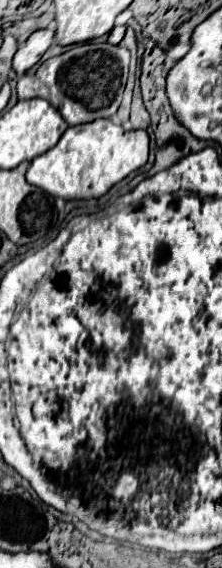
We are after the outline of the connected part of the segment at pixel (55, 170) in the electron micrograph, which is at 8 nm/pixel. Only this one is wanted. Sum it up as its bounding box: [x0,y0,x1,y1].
[27,120,149,200]

